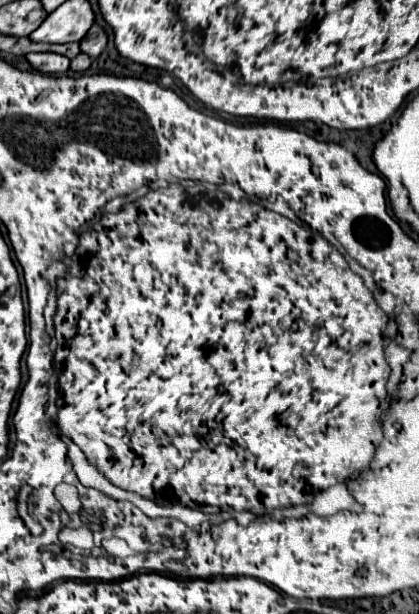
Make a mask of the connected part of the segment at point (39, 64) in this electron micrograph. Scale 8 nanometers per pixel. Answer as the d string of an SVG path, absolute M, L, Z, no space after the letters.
M28 53L26 59L30 61L30 65L34 69L38 69L40 73L48 73L48 75L56 75L56 73L66 73L70 67L70 59L62 57L58 53Z

